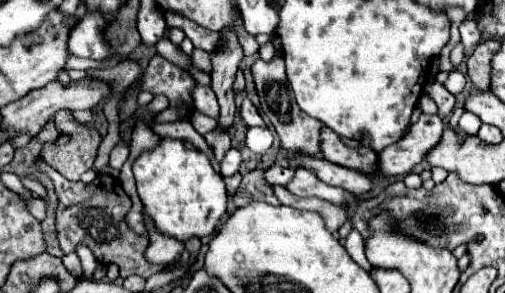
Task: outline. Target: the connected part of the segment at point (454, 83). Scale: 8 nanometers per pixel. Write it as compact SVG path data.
M451 70L447 82L443 84L451 94L461 94L465 88L465 76L459 70Z

